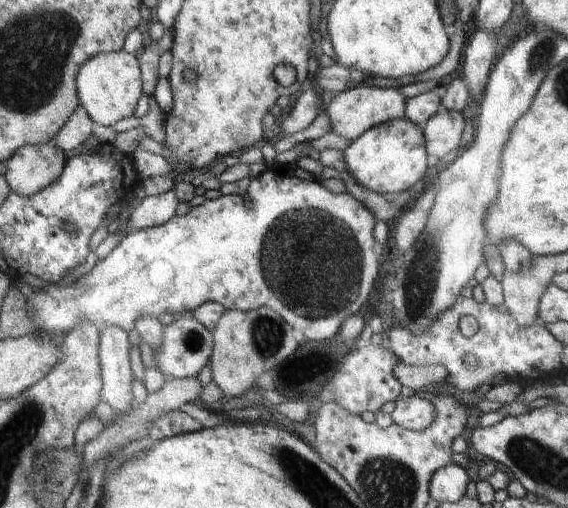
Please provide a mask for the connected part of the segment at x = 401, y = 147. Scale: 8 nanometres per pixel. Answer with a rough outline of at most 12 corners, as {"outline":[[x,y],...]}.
{"outline":[[430,91],[403,118],[373,127],[343,151],[361,189],[409,189],[425,175],[420,129],[441,110]]}

